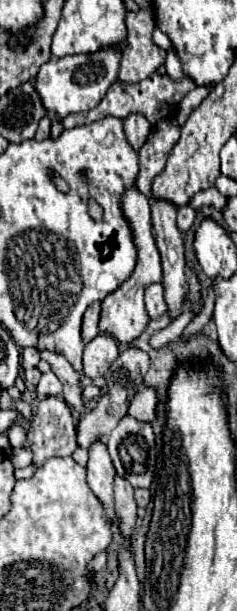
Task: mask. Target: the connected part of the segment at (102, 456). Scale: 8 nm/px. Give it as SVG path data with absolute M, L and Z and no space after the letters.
M95 439L89 447L87 483L93 489L93 493L101 499L101 503L105 505L105 513L111 519L111 523L117 525L117 515L113 507L113 477L115 477L115 467L111 463L107 445Z

